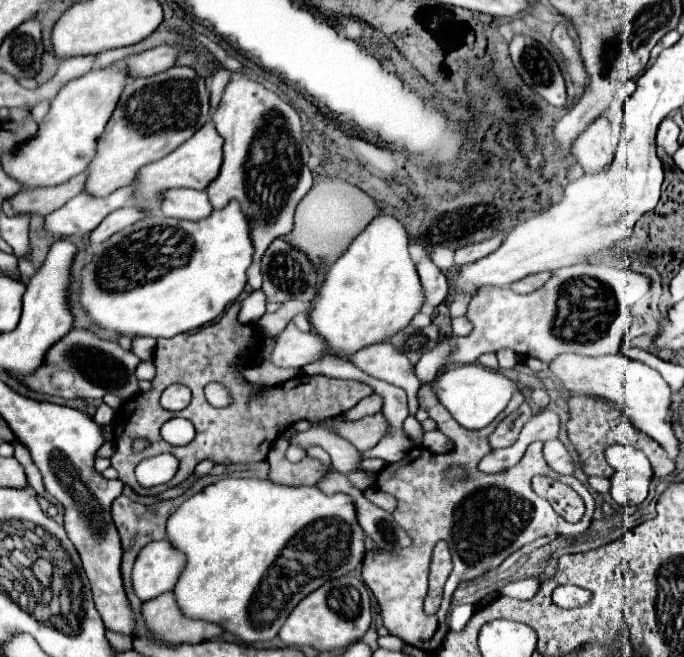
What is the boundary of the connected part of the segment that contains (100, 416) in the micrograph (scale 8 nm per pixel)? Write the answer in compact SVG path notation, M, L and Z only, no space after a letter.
M102 403L102 405L98 407L98 411L96 411L94 421L96 421L96 423L102 427L102 425L112 423L112 419L114 419L114 409L110 409L106 403Z

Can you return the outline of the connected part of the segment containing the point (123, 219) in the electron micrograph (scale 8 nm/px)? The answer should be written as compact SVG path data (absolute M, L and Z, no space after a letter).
M124 207L114 213L110 213L92 233L90 233L90 243L102 243L108 237L112 237L116 231L122 231L124 227L130 227L132 223L138 223L142 217L146 217L144 211L136 207Z

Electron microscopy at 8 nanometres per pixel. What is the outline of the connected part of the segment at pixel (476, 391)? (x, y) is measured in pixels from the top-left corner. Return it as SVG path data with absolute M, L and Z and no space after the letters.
M456 365L448 367L444 375L434 377L430 381L430 387L434 389L438 401L454 415L454 419L466 427L466 429L482 429L490 425L500 411L506 409L510 395L520 389L514 381L510 381L502 373L494 373L482 365Z

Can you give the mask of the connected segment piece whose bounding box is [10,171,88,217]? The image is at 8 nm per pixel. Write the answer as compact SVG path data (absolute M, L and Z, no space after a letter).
M88 171L72 177L70 181L62 183L62 185L54 185L54 187L28 187L24 191L20 191L18 195L14 195L10 199L10 205L16 213L38 213L42 217L46 217L48 213L60 209L68 199L72 199L74 195L84 191L84 183L86 183Z

